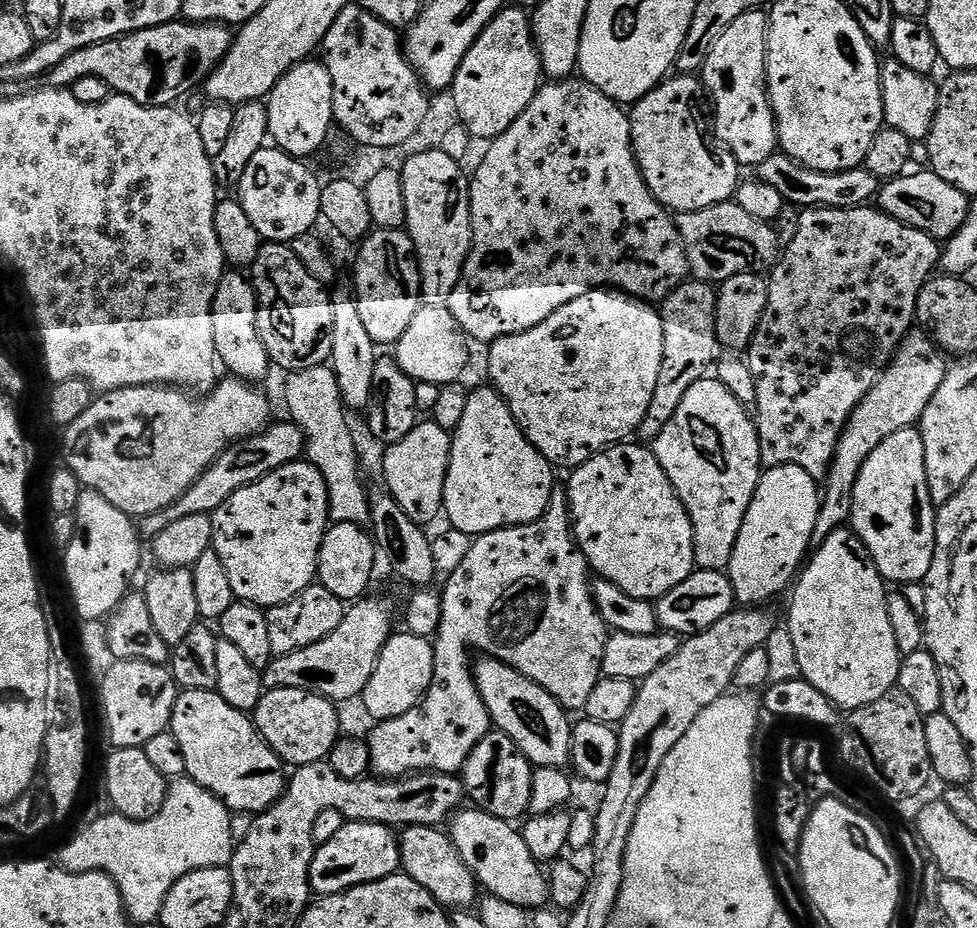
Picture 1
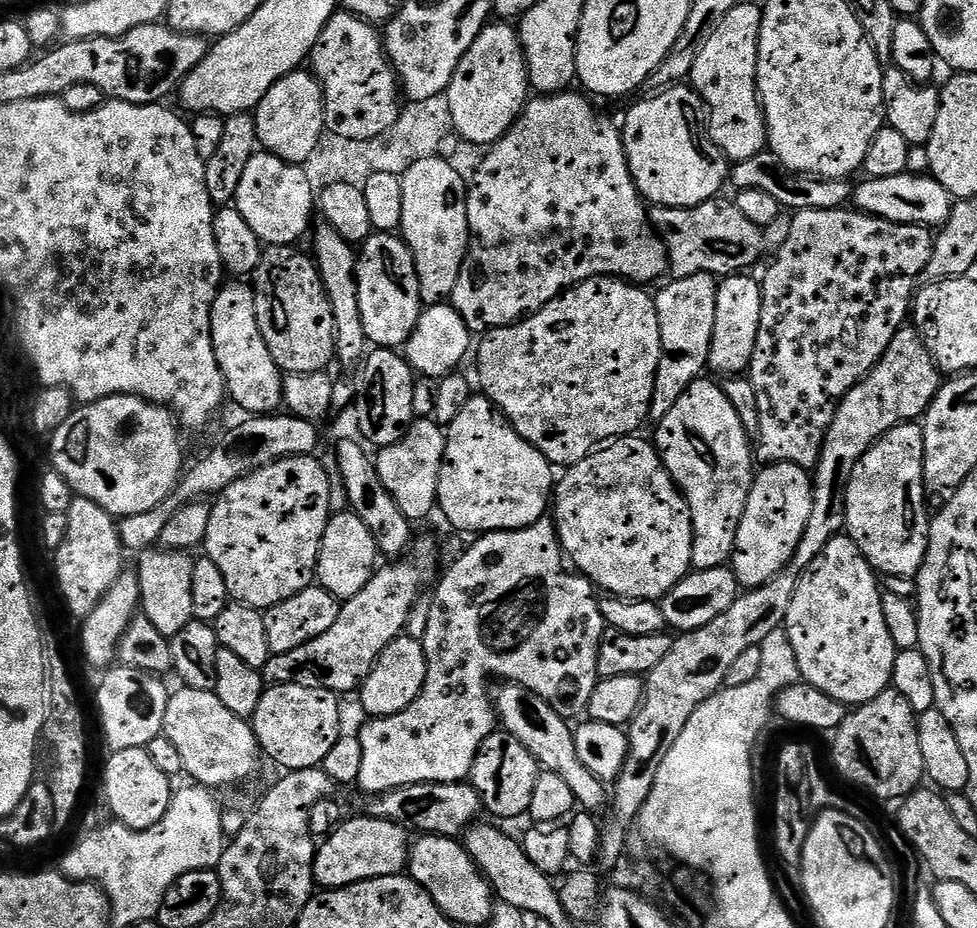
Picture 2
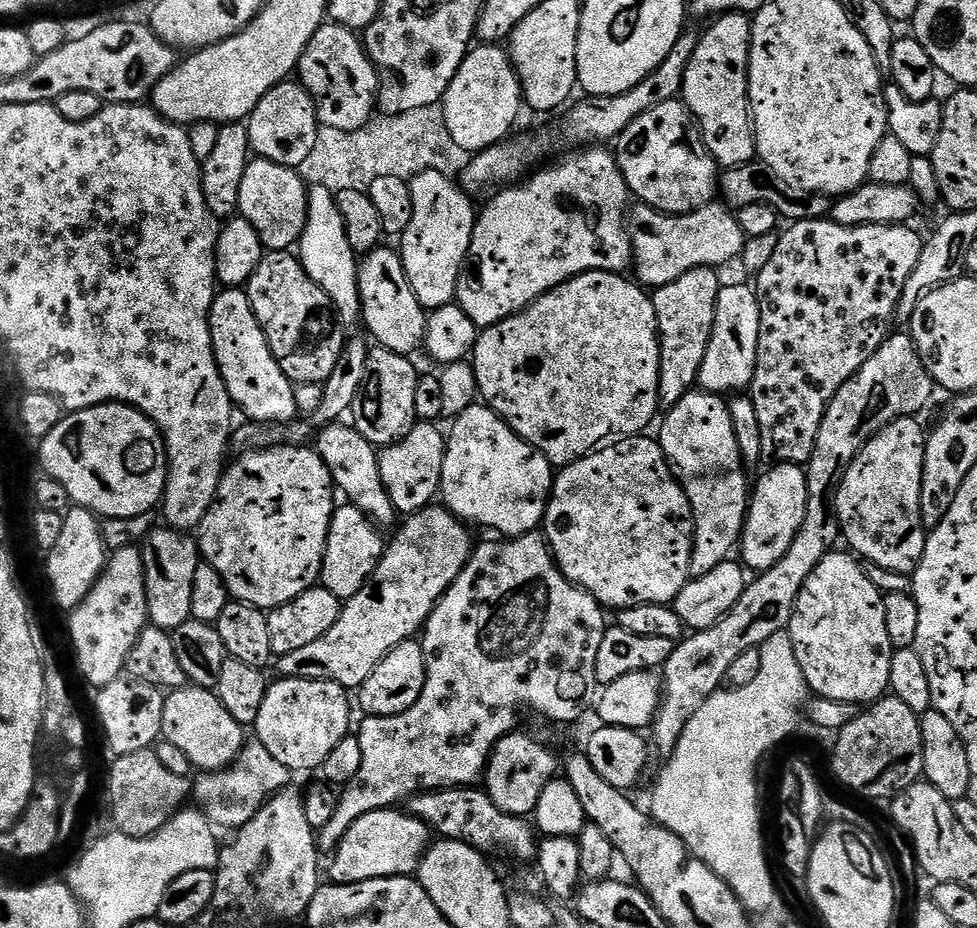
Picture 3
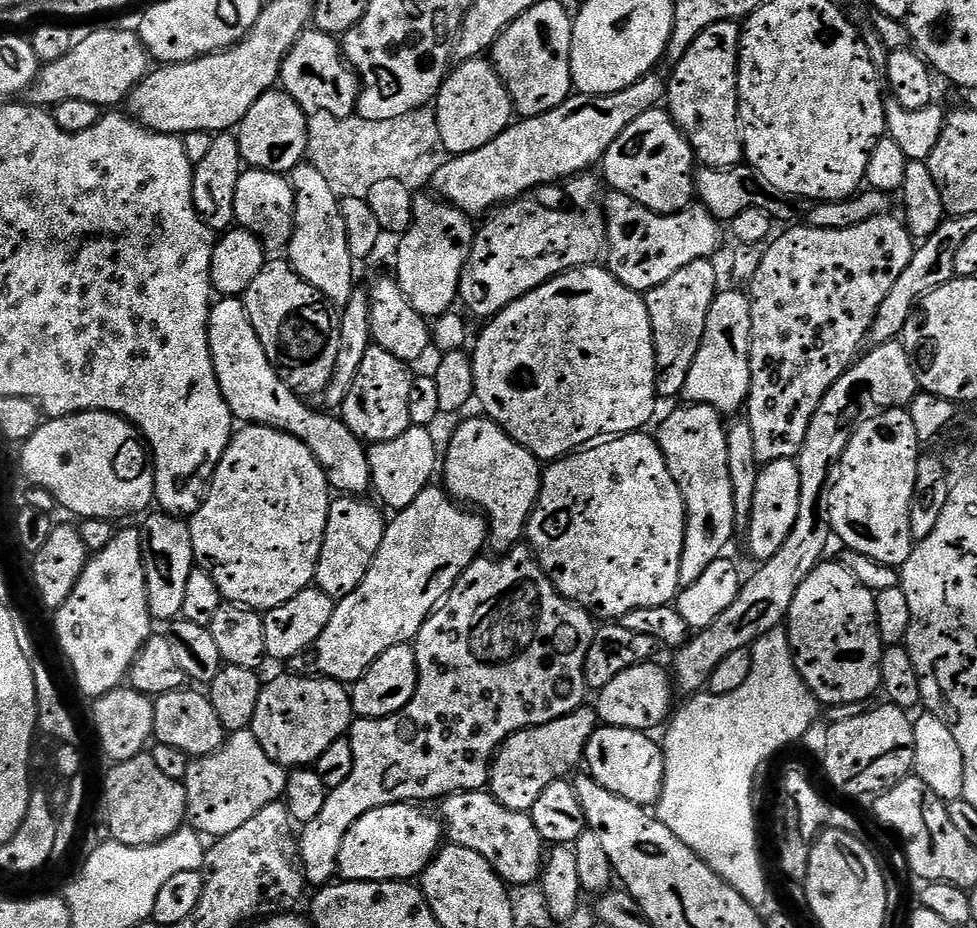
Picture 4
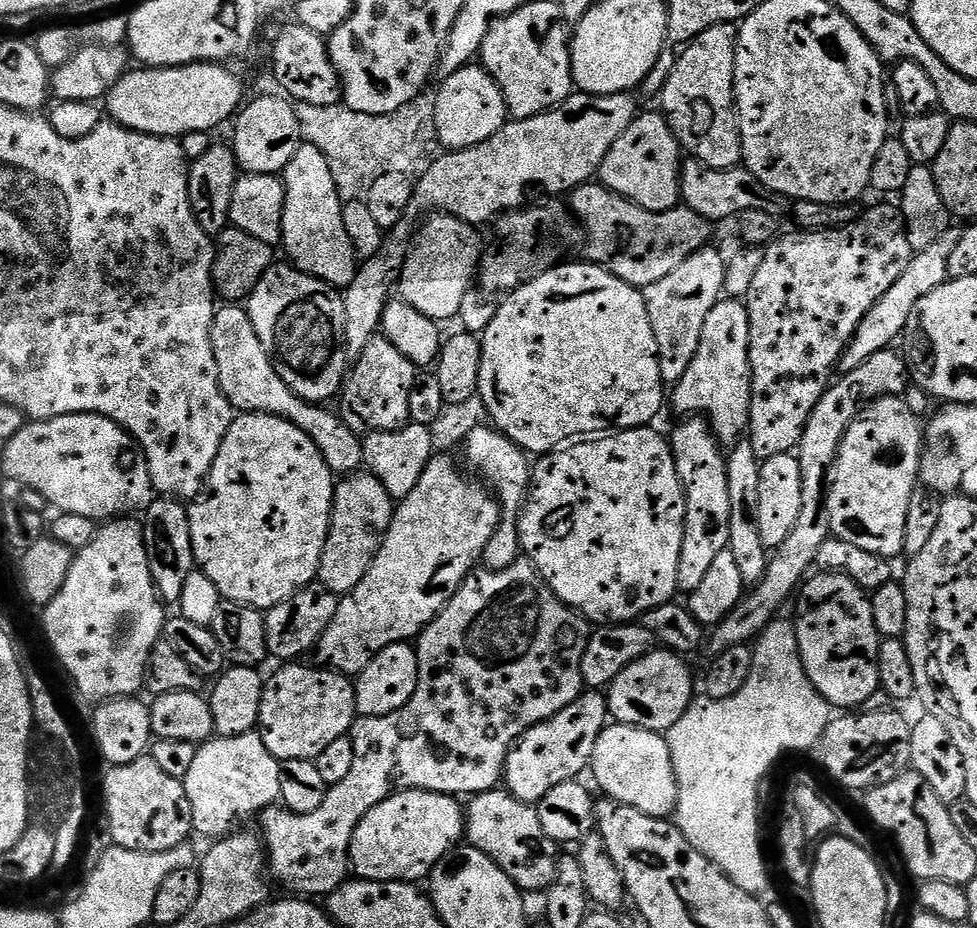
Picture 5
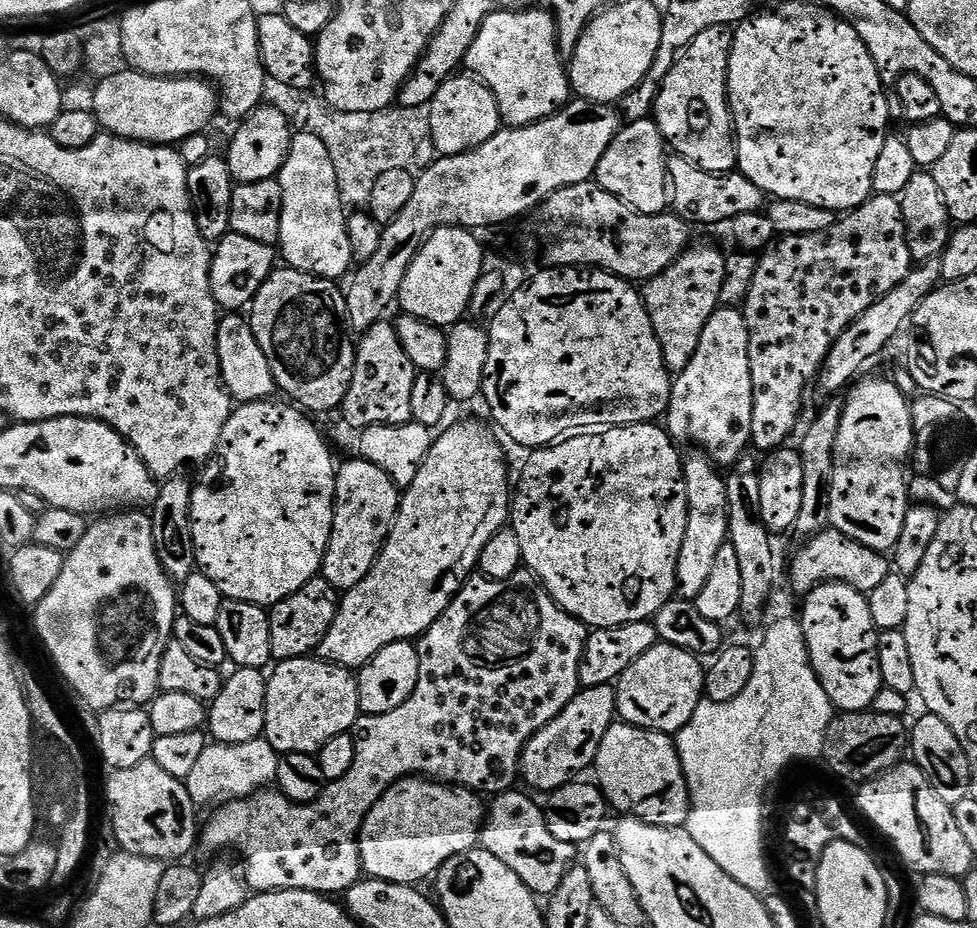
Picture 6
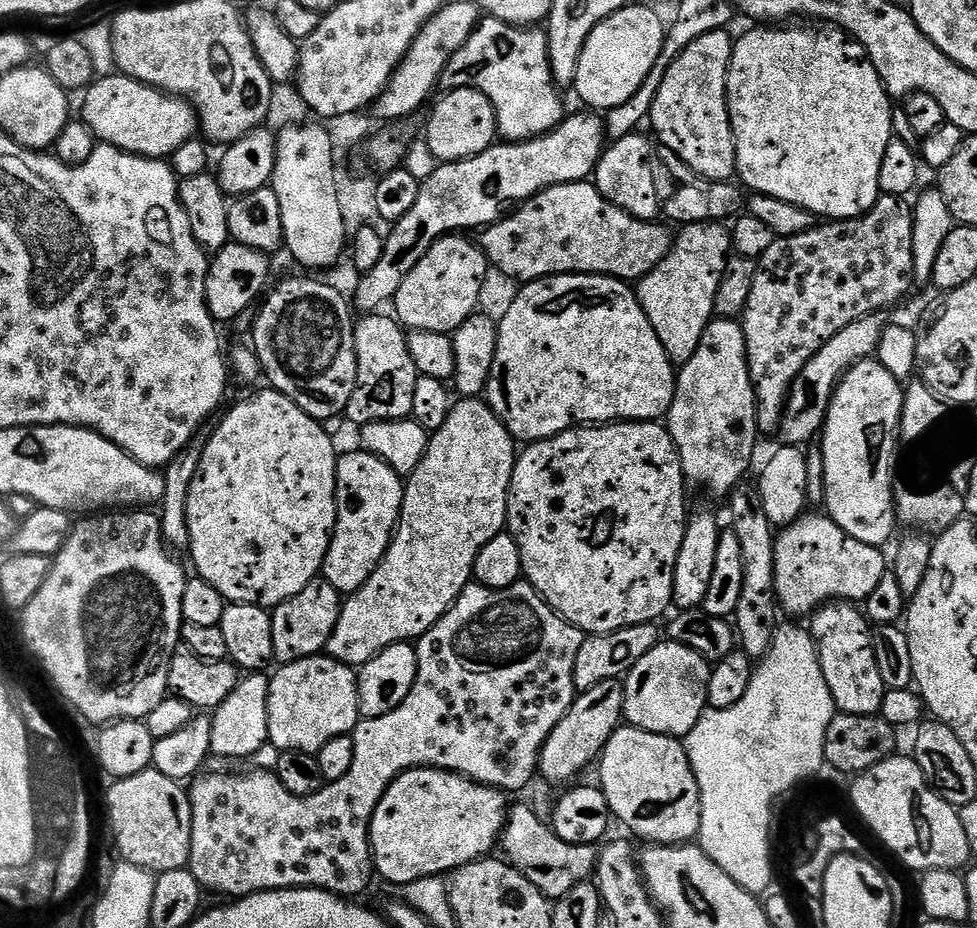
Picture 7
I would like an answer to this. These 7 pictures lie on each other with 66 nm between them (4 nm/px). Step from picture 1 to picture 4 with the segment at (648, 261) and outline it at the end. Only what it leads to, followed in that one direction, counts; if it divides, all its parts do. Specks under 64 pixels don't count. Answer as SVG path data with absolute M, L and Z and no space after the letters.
M584 174L573 179L567 185L569 196L560 204L560 208L551 208L548 204L521 198L513 200L493 211L484 225L479 225L476 240L472 243L472 253L468 256L468 265L460 279L459 299L476 316L491 318L510 302L521 300L530 290L542 286L547 280L553 280L571 268L587 268L597 263L596 255L600 247L605 247L610 233L606 223L606 212L596 201L596 180L592 174Z

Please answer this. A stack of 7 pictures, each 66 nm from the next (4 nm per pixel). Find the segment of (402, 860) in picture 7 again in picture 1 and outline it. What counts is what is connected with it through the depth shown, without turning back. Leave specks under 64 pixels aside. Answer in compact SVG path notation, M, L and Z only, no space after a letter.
M352 820L345 822L342 830L338 830L338 834L334 834L334 838L330 838L330 842L317 847L316 853L312 856L312 865L308 873L310 874L313 893L317 897L321 897L333 896L339 892L350 890L359 884L369 884L387 876L397 875L401 868L400 842L397 833L389 825L371 824L365 820Z

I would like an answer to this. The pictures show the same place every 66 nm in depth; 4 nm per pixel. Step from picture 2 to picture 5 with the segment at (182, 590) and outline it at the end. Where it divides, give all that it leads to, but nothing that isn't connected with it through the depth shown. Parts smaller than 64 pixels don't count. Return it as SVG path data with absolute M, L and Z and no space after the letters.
M156 498L146 509L148 520L143 521L144 545L148 548L150 572L156 583L156 590L164 602L179 601L186 578L196 568L196 559L190 538L190 518L188 508L175 498Z

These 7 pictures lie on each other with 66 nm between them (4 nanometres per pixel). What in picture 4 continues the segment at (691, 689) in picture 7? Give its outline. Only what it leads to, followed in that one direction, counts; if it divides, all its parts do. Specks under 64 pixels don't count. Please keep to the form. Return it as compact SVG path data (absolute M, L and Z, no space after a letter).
M656 663L639 664L630 670L622 670L622 674L618 674L618 678L614 678L614 682L599 689L598 716L605 725L648 732L653 730L652 728L658 727L660 723L663 725L669 719L670 713L673 711L672 684L674 688L674 680L669 669L667 672L662 665Z

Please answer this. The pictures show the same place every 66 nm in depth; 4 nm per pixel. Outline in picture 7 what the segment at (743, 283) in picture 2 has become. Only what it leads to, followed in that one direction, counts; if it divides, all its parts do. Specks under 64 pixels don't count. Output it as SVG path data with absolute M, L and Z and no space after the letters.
M713 319L712 323L708 325L708 329L705 330L704 337L700 339L700 344L694 350L694 354L690 359L683 361L681 368L684 369L679 369L676 377L676 395L673 396L672 405L668 408L666 413L666 427L680 455L684 479L691 487L693 484L694 487L701 488L702 491L709 492L712 496L725 495L725 497L727 497L729 493L736 488L734 487L735 484L743 478L744 471L749 471L752 462L752 452L755 450L755 446L758 443L758 429L756 427L756 391L752 389L752 379L748 373L748 347L744 341L743 327L741 327L735 319Z

